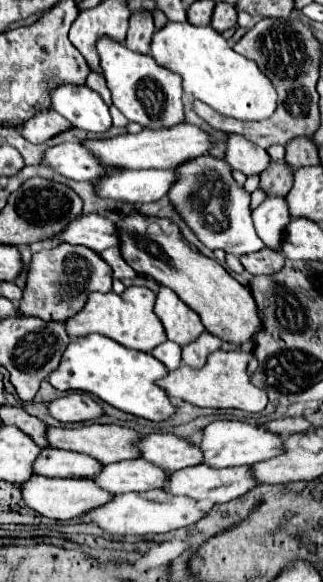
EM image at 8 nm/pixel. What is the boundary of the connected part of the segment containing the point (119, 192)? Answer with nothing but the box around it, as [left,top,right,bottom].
[97,170,177,204]

